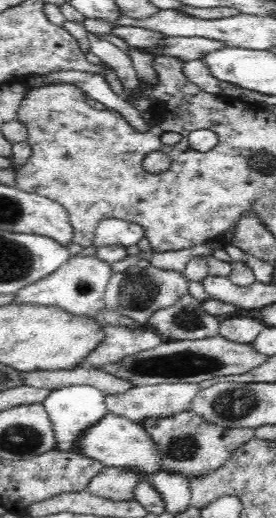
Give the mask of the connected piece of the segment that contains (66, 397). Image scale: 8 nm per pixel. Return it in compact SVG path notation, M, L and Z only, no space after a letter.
M69 385L61 389L51 389L43 405L52 421L52 428L56 435L56 447L59 450L71 452L75 449L75 443L79 441L79 435L108 413L106 395L91 385Z

